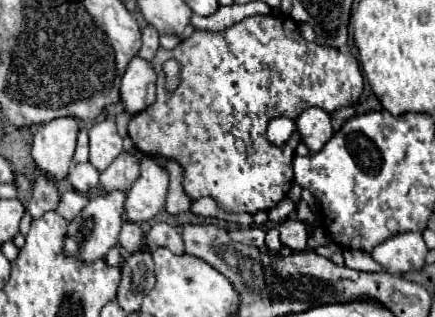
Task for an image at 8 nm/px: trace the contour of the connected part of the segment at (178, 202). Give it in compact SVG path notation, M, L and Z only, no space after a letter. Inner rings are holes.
M167 161L165 171L169 175L169 193L167 193L167 203L165 209L169 215L179 215L189 211L191 199L183 191L183 169L175 161Z

